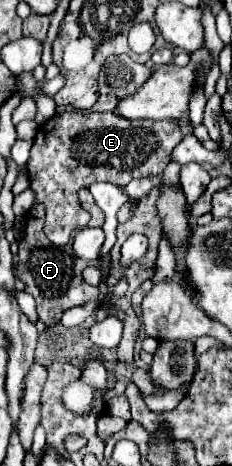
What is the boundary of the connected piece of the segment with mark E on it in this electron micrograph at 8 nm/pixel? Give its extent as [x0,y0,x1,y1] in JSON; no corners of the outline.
[26,112,182,246]

